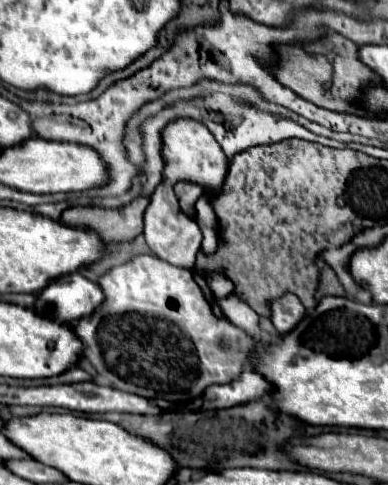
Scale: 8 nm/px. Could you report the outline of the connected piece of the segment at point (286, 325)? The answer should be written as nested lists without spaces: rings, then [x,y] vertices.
[[[285,294],[283,298],[271,302],[271,322],[281,334],[291,332],[303,316],[305,316],[305,306],[295,294]]]

